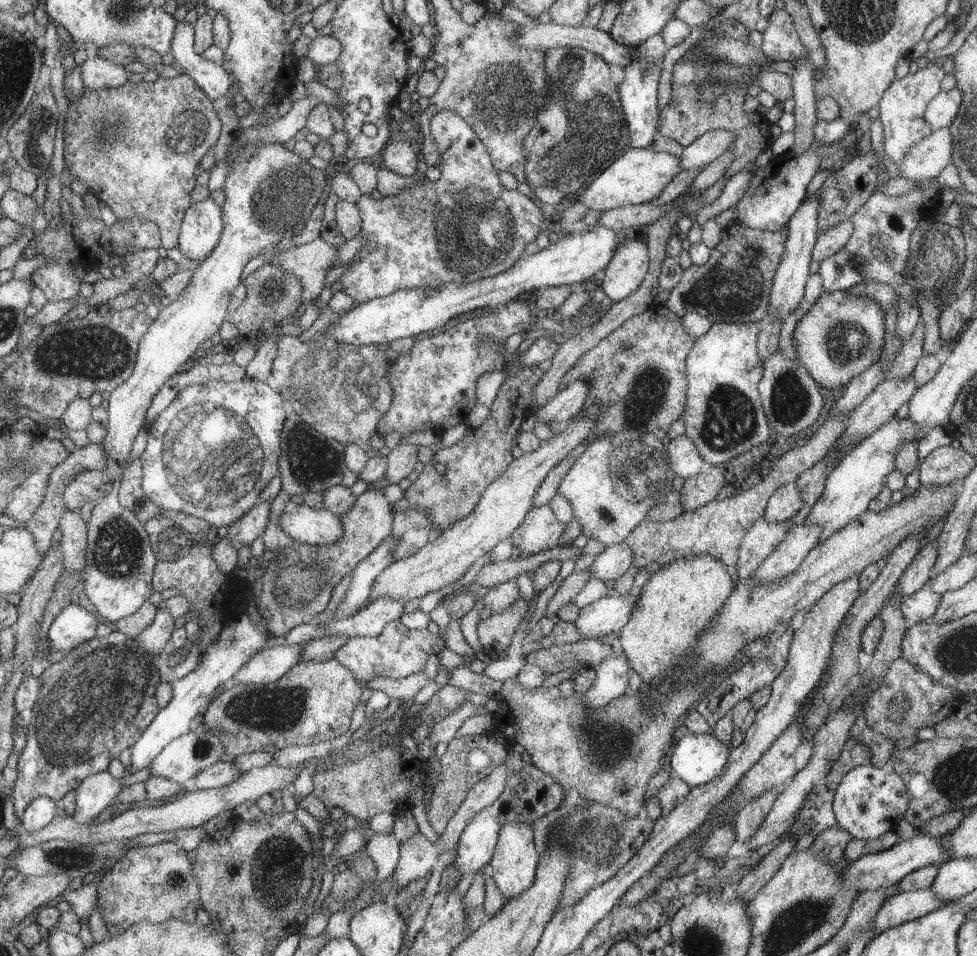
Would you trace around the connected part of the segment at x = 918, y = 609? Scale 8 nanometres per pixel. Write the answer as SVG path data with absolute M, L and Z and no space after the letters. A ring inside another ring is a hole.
M926 586L917 590L912 596L902 599L900 610L909 624L922 621L933 622L936 612L941 606L943 595L935 593Z

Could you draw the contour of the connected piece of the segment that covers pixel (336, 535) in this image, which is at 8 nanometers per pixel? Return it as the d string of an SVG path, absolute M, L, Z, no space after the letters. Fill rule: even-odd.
M304 502L293 512L282 512L279 524L286 536L311 546L327 546L342 540L340 517L328 510L311 508Z

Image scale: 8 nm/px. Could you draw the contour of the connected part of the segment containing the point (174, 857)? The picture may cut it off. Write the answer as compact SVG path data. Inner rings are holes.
M175 841L129 849L97 884L97 908L111 938L142 920L152 924L170 918L194 922L200 905L199 884L190 857Z

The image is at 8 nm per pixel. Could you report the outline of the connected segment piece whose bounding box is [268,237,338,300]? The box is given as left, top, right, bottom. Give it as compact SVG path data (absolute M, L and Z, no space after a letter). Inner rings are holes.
M318 237L312 242L284 250L268 262L296 275L303 284L305 298L314 300L322 292L324 278L336 265L338 247Z

